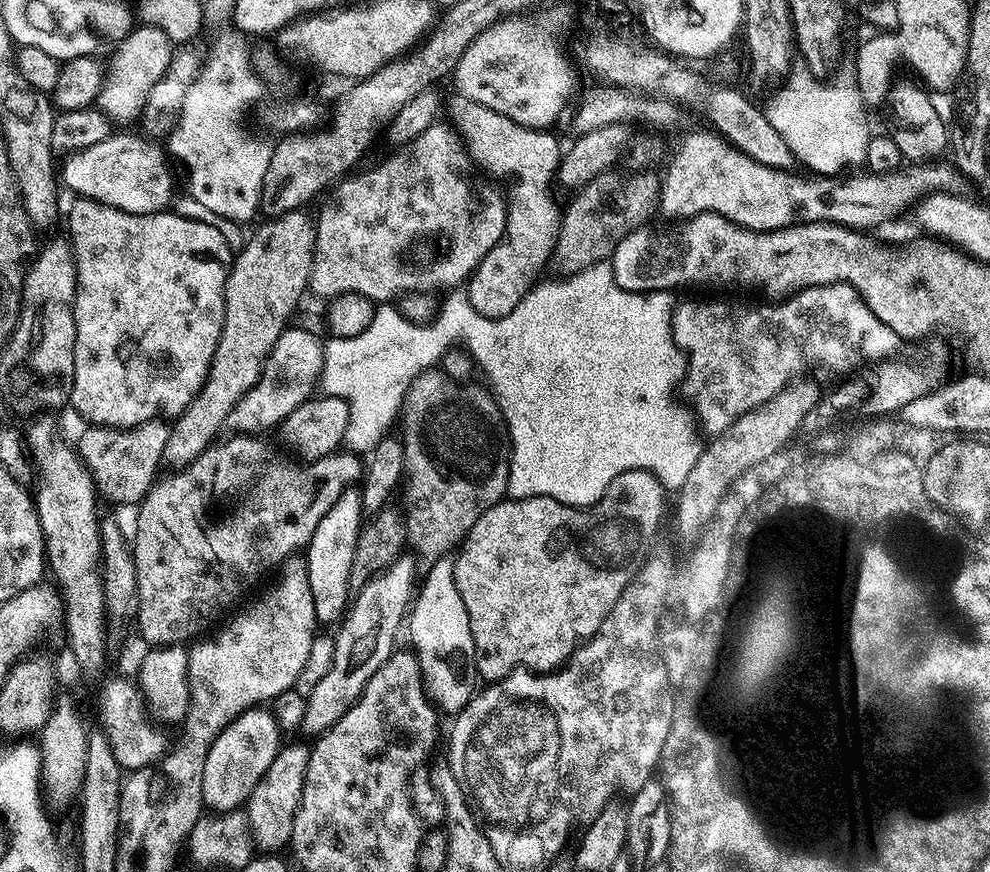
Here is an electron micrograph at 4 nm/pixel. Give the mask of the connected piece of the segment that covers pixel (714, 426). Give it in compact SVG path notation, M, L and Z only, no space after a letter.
M815 284L772 303L776 304L684 300L673 307L672 337L686 357L684 378L678 385L678 392L684 395L683 403L690 409L695 423L699 427L701 424L709 432L709 437L719 436L735 420L770 402L784 388L807 377L804 375L815 368L844 378L865 366L891 359L902 342L894 330L870 310L858 289L850 284Z

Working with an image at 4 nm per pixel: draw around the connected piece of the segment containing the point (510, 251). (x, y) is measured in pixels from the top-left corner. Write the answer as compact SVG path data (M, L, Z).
M456 98L450 120L479 167L481 164L485 168L485 173L493 172L496 176L513 176L516 179L512 200L510 196L508 204L508 225L504 239L494 246L494 250L490 250L490 254L486 254L486 258L482 258L466 281L470 306L474 306L474 310L486 318L501 320L510 314L510 310L514 310L514 306L518 306L518 302L522 302L526 293L532 291L541 279L540 271L547 269L552 259L562 219L561 205L556 205L552 198L562 145L551 136L551 131L522 126L476 100Z

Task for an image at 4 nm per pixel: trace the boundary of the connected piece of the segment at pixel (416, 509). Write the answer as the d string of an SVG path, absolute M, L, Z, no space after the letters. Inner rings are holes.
M429 370L413 382L404 397L402 439L406 485L402 490L405 504L403 527L407 543L416 547L415 555L424 562L449 555L468 535L480 515L508 496L509 453L502 439L496 402L491 391L474 387L456 384L441 370Z

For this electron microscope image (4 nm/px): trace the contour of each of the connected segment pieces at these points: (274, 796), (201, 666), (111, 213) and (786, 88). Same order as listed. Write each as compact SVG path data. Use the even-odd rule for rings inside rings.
M285 743L274 758L274 762L270 762L270 770L266 770L258 786L254 786L246 805L246 815L257 849L272 854L291 845L294 814L302 798L302 786L306 782L306 766L309 762L310 748L307 743L305 745Z
M307 571L286 573L261 600L239 612L217 636L209 635L188 648L192 706L182 721L178 743L158 770L151 773L154 778L158 778L158 771L170 772L167 766L176 766L176 758L186 748L192 750L192 734L200 738L202 748L214 746L214 738L248 708L267 705L278 694L295 689L298 674L302 674L302 666L306 666L306 657L310 655L312 640L318 635L314 594L310 594Z
M73 199L68 212L68 232L72 252L76 256L76 341L74 342L74 386L70 397L73 408L89 425L102 428L133 428L147 420L175 418L190 406L190 402L200 392L206 382L218 338L222 334L224 321L224 287L228 281L228 270L234 259L233 249L226 246L214 226L193 220L191 216L179 216L174 210L151 212L150 214L130 214L117 208L100 204L96 200Z
M807 70L793 71L791 75L785 79L782 87L779 87L775 91L777 92L776 97L774 97L772 102L766 106L766 111L770 118L770 122L774 126L774 130L778 130L778 134L782 134L782 138L786 138L786 146L790 146L790 150L796 156L797 161L799 161L801 165L805 164L806 167L813 168L813 170L816 171L813 173L819 174L824 178L832 178L837 174L843 173L845 171L843 168L846 167L847 164L857 164L857 166L863 165L864 159L866 158L866 146L868 145L868 138L870 135L870 129L868 129L868 116L864 113L864 111L866 111L866 105L864 99L860 97L860 91L854 86L843 88L840 84L832 85L828 83L832 82L823 82Z

